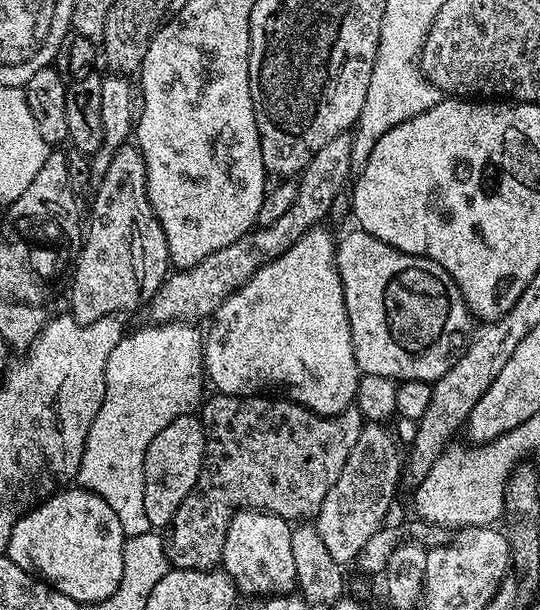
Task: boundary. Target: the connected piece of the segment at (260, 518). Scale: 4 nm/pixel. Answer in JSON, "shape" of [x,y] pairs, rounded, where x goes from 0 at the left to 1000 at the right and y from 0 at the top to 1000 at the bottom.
{"shape":[[[446,836],[419,869],[419,895],[407,925],[437,957],[439,972],[533,974],[550,962],[539,875],[543,861],[487,836]]]}

